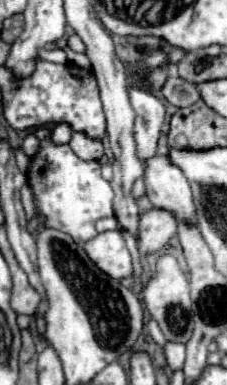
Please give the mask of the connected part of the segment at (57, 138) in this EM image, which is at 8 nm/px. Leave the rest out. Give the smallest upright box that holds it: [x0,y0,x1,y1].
[53,123,73,143]

